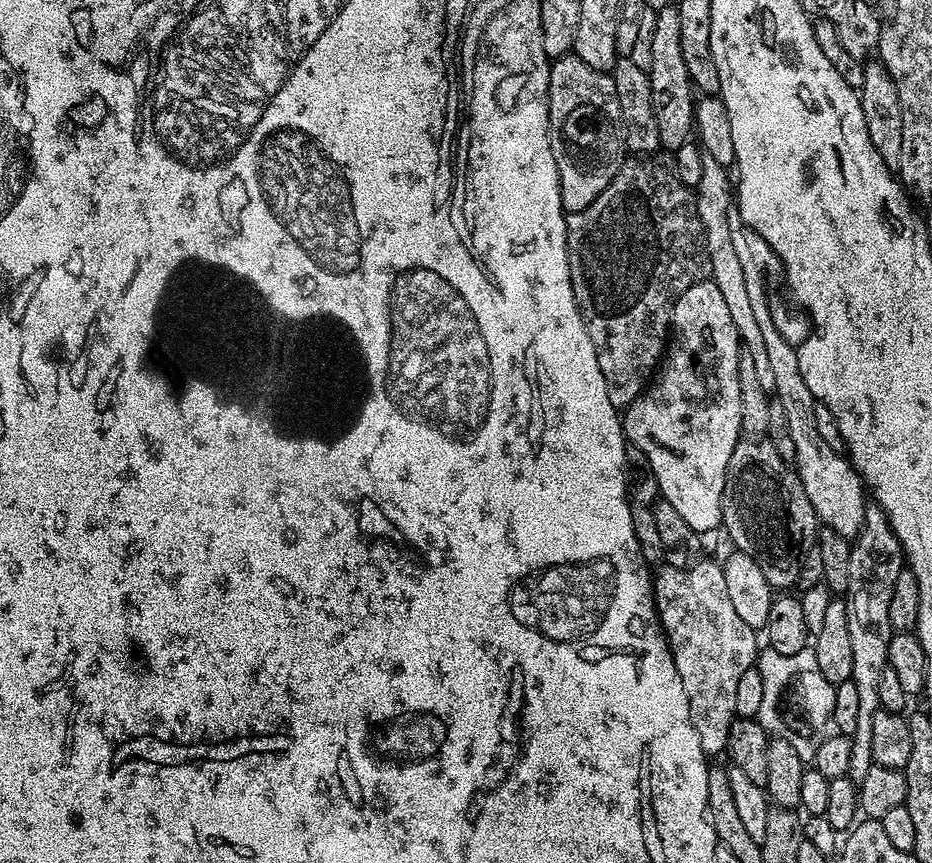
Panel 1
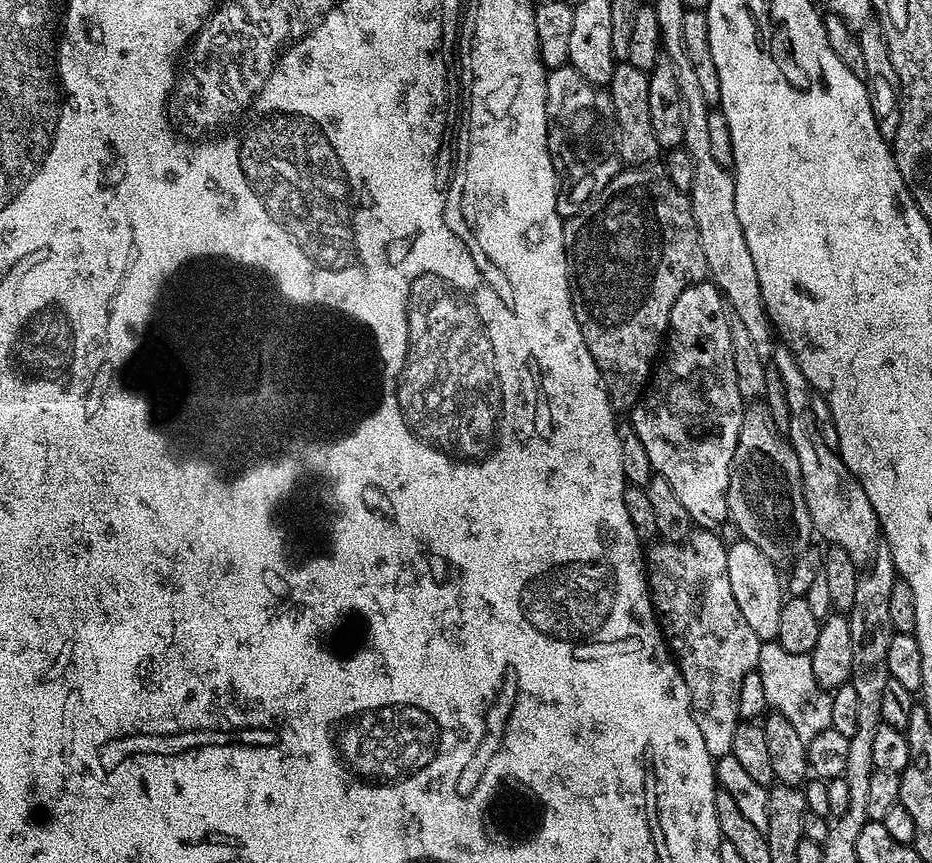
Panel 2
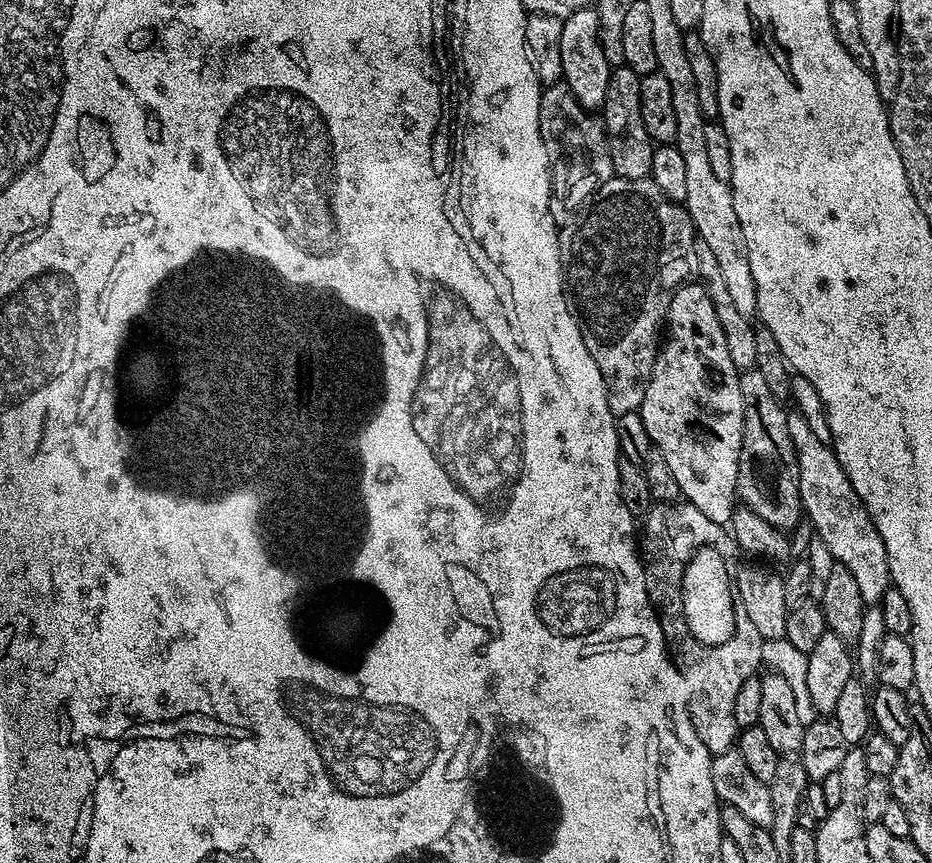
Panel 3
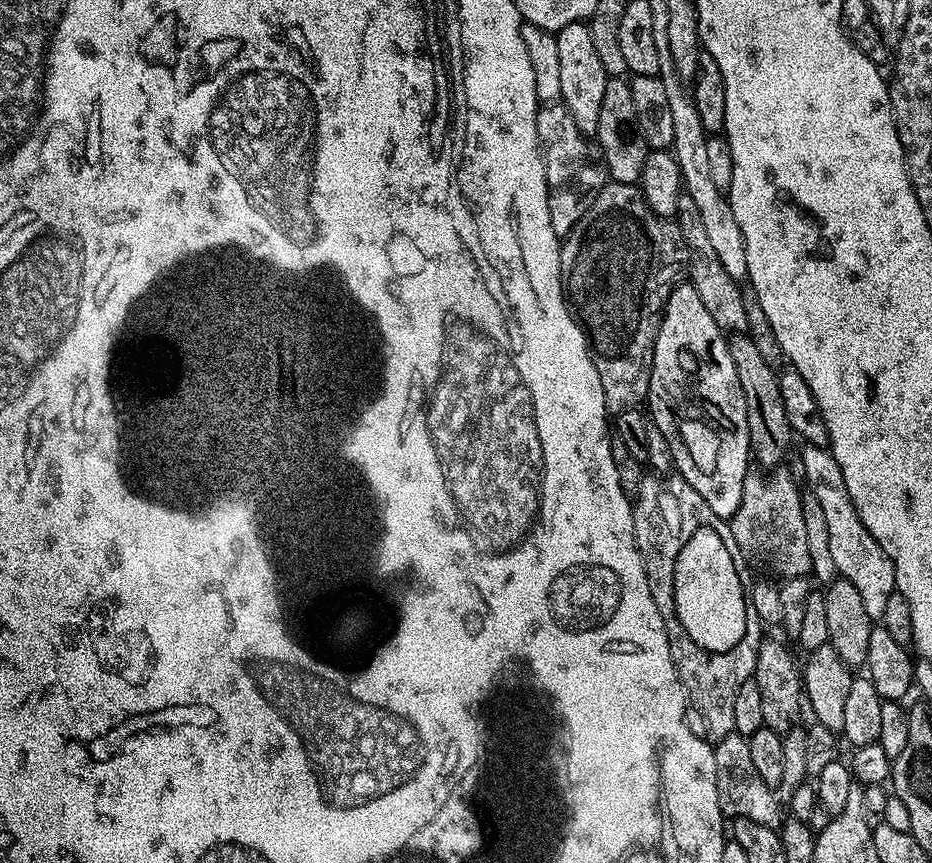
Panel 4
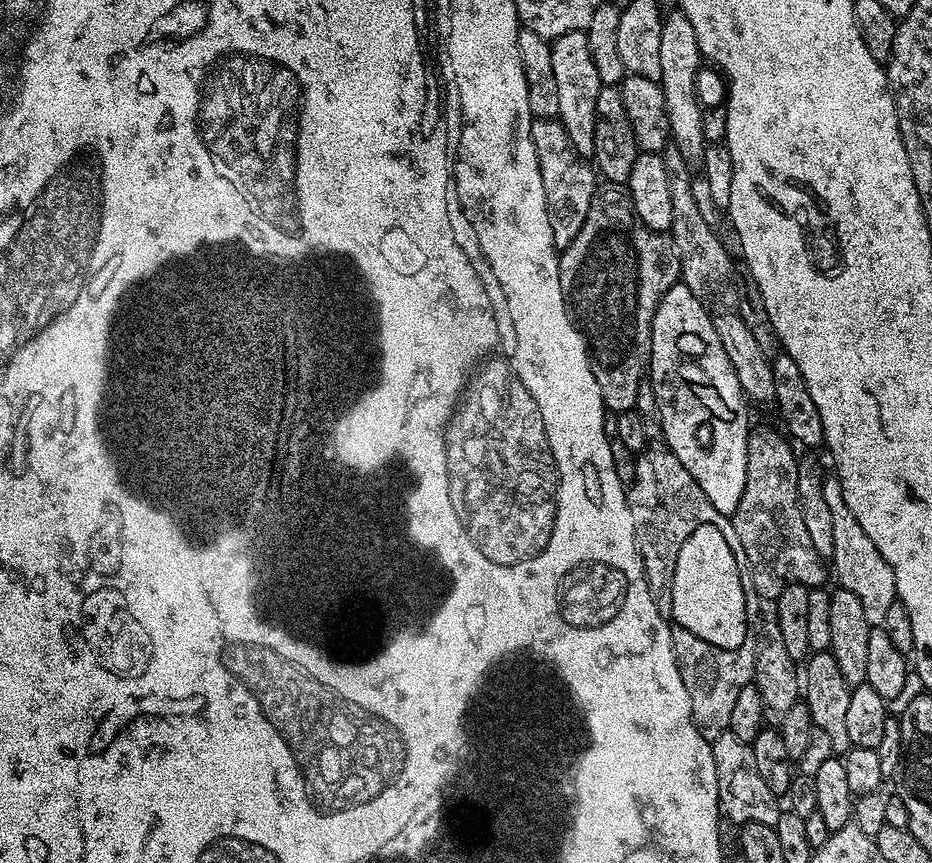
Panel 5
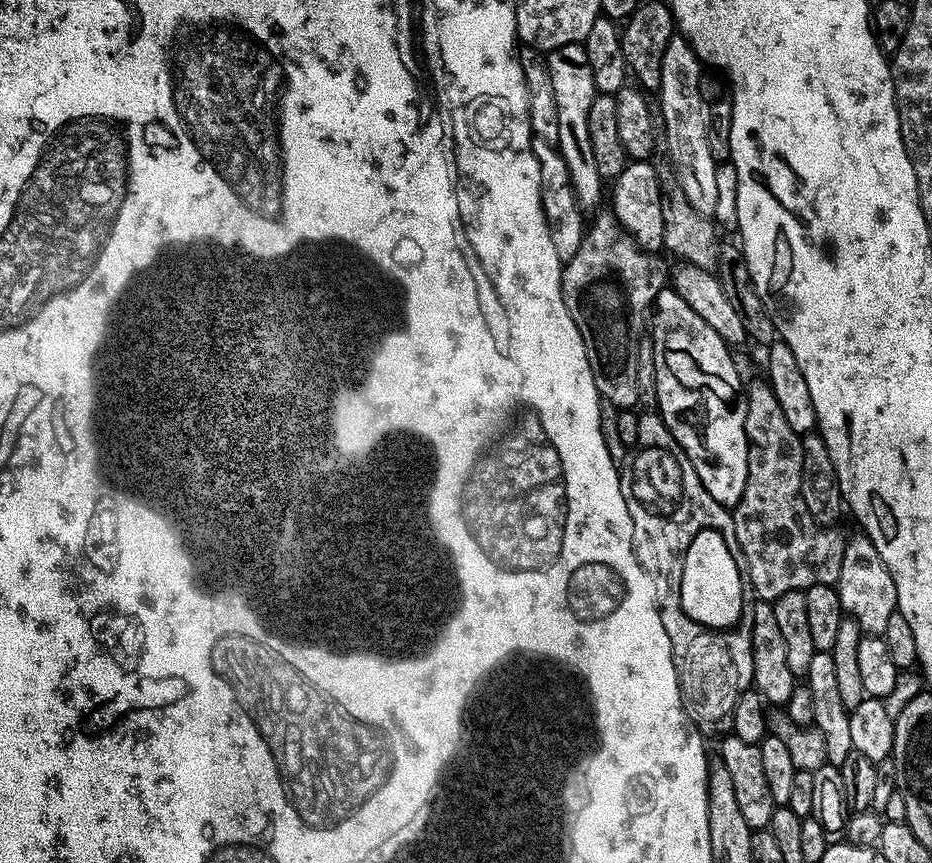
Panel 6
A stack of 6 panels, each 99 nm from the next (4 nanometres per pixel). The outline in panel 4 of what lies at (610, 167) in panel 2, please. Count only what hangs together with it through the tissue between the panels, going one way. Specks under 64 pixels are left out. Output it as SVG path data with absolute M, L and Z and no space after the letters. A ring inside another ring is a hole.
M563 102L543 105L536 113L536 137L544 158L544 173L548 183L550 226L561 238L582 218L588 208L588 199L595 196L606 183L604 162L593 141L585 132L578 130L570 110Z

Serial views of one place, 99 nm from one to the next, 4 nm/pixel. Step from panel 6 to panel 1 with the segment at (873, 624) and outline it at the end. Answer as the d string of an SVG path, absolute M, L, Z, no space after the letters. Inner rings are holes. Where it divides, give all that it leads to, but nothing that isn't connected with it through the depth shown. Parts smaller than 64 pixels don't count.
M734 210L730 214L730 242L734 242L738 262L742 262L742 274L746 274L750 307L754 310L754 319L758 322L758 330L764 339L766 355L770 357L770 371L774 373L774 396L781 400L783 409L786 410L786 419L790 424L790 435L794 438L796 451L794 467L800 475L802 490L806 490L806 498L810 498L810 506L814 506L817 521L823 527L855 538L860 533L860 527L864 525L866 485L851 463L841 453L830 450L830 446L822 442L822 434L818 434L818 426L814 423L814 406L818 401L814 394L810 394L806 378L802 378L797 345L791 344L780 333L780 328L772 317L772 308L768 305L768 292L764 289L764 276L756 265L756 256L752 253L752 244L748 241L748 236L750 237L749 229L740 219L739 211Z

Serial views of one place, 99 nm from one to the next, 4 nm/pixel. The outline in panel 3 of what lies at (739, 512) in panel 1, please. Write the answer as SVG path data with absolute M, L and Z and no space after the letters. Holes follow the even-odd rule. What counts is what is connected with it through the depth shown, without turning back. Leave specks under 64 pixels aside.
M757 370L740 372L742 390L742 446L738 458L736 495L739 503L749 508L758 518L766 518L770 526L789 530L802 520L800 507L800 474L792 435L788 429L788 412L774 396L762 374Z

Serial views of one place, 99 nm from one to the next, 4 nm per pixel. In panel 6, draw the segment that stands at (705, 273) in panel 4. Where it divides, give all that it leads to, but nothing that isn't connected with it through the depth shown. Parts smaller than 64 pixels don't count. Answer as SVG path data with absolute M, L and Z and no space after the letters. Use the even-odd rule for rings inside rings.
M660 138L656 141L656 151L652 153L650 162L658 174L660 193L662 194L662 234L664 248L672 251L677 261L693 264L699 268L712 270L717 267L721 245L716 244L718 228L709 217L704 216L694 206L690 206L690 198L686 198L686 190L682 190L680 180L676 176L676 169L668 158L668 143Z

